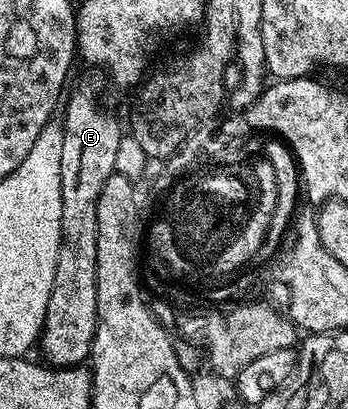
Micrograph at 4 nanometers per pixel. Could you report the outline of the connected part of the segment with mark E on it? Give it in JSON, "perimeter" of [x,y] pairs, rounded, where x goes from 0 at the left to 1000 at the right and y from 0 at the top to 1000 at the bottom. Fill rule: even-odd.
{"perimeter":[[[216,220],[190,242],[193,271],[175,279],[175,606],[164,626],[164,675],[124,785],[118,848],[132,883],[158,900],[247,888],[284,790],[279,733],[279,494],[302,440],[333,423],[342,355],[359,318],[284,252],[261,220]]]}

